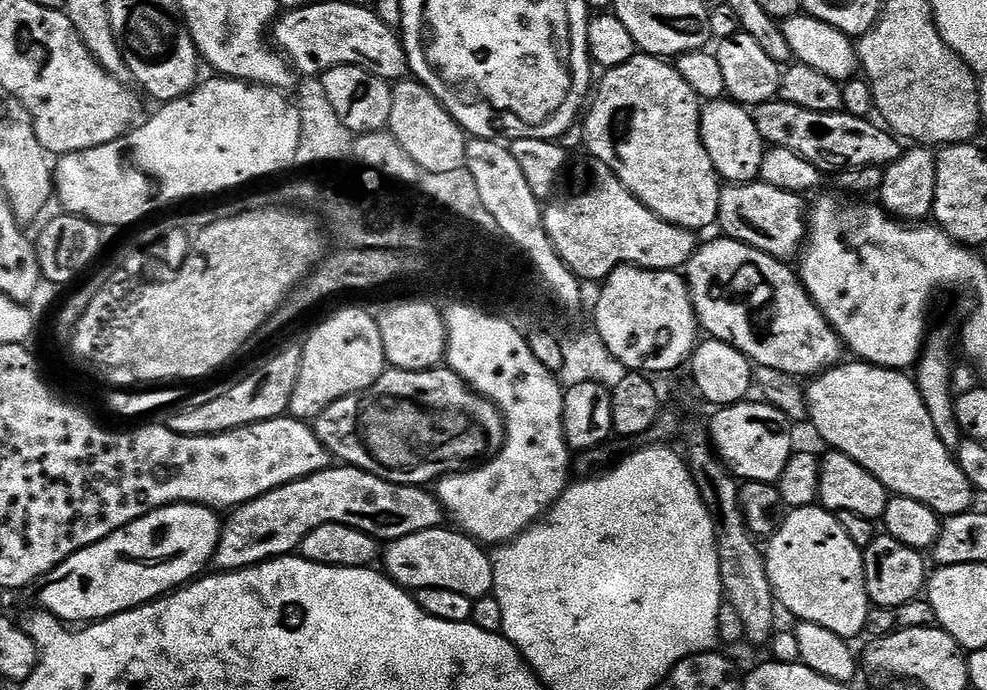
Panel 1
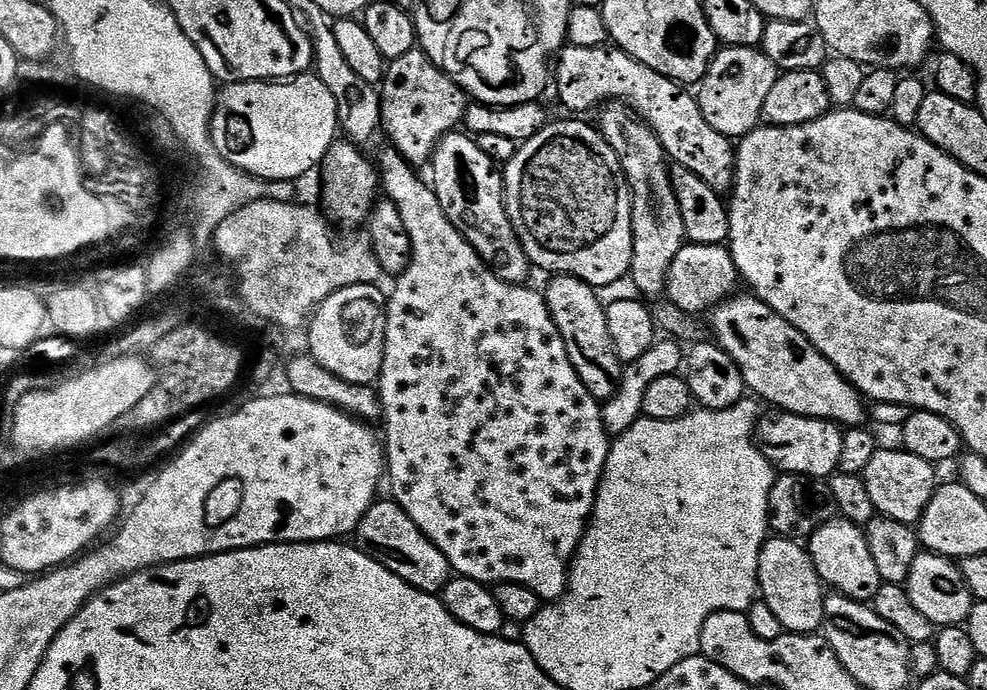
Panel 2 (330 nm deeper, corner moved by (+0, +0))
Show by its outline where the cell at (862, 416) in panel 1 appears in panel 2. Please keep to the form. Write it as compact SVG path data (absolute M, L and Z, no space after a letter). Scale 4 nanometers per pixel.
M729 295L711 309L710 332L712 336L716 335L713 336L715 343L719 344L726 354L730 354L738 370L742 370L745 389L753 397L761 401L764 399L768 406L782 412L793 412L799 416L809 416L819 420L833 420L841 426L863 425L864 416L866 420L866 400L862 393L795 326L786 322L786 318L782 318L768 304L757 300L755 295L740 295Z

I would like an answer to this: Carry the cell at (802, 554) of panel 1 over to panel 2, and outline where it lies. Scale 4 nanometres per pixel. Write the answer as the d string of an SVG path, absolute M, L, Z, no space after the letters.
M843 518L828 520L806 540L806 547L821 582L833 593L861 602L871 602L876 597L882 581L878 566L874 566L874 554L870 554L865 529L861 525Z

